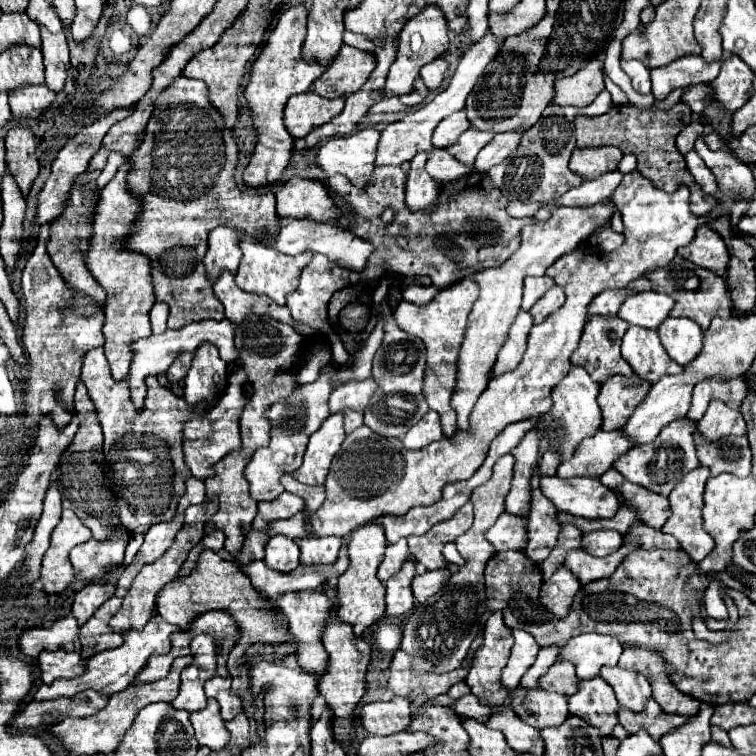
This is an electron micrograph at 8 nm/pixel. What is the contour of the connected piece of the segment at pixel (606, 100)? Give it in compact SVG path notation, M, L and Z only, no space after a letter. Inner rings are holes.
M604 89L588 107L584 107L580 113L582 115L586 115L586 117L594 117L594 115L602 115L602 113L606 113L608 109L610 109L610 105L612 105L612 99L610 99L610 93Z

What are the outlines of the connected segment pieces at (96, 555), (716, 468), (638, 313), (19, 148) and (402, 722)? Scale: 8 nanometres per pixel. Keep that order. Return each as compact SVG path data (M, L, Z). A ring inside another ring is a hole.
M118 527L116 535L106 543L90 539L82 545L76 545L70 551L70 561L74 565L76 579L100 581L106 575L108 565L122 563L126 545L128 545L128 531L124 527Z
M696 431L698 459L712 475L732 473L736 477L748 477L752 469L752 453L746 437L724 437L716 443L706 443Z
M644 291L630 295L620 311L618 317L628 321L630 325L638 325L644 329L656 329L670 313L672 301L668 295L656 293L656 291Z
M16 127L16 129L8 131L8 135L6 135L6 167L24 197L30 193L30 187L40 171L34 151L36 151L36 143L34 143L34 135L30 129Z
M394 697L392 701L364 705L360 721L372 735L392 735L408 729L412 719L410 716L410 699Z

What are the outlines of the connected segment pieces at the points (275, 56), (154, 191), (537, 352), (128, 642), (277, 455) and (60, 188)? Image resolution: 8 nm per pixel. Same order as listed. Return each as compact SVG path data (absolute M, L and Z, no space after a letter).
M296 5L290 11L284 11L280 15L278 25L270 33L262 53L254 61L248 83L244 87L244 97L252 111L252 123L258 133L254 153L242 175L244 185L248 185L252 189L282 181L282 175L290 163L290 155L292 155L292 147L294 147L294 139L288 135L288 131L284 127L286 101L292 95L306 93L310 89L310 85L326 71L324 65L306 63L302 59L304 31L306 31L306 9L302 5Z
M180 75L178 79L174 79L170 87L166 87L158 95L156 109L148 121L146 139L134 151L134 155L126 159L118 153L112 153L108 157L106 167L102 169L98 177L98 187L102 189L104 183L108 183L116 175L122 163L126 161L134 163L128 173L128 185L130 185L130 191L142 199L142 213L134 223L134 233L128 237L128 249L144 253L152 259L154 295L158 301L166 301L170 305L170 317L168 317L170 329L180 329L188 323L196 323L204 319L214 319L214 321L224 319L224 307L216 299L212 285L206 279L206 271L202 263L206 255L208 233L214 227L226 225L226 227L238 229L244 233L244 237L254 239L254 241L262 241L264 237L278 235L278 229L282 227L280 217L276 213L276 197L272 191L258 195L254 191L252 193L240 191L234 185L232 175L234 175L236 159L238 159L238 147L236 147L236 141L232 139L232 131L224 129L222 115L214 111L214 107L210 105L206 85L202 81Z
M638 171L624 175L612 195L616 209L624 213L624 245L598 255L574 251L560 257L546 271L546 275L564 289L566 303L544 323L532 327L528 349L520 365L510 373L490 379L488 389L480 395L470 415L470 431L460 431L450 439L444 437L428 447L412 451L406 449L400 439L382 437L366 425L358 427L344 439L338 455L332 459L330 473L326 477L326 501L310 515L312 535L348 537L354 529L370 523L378 515L404 515L416 505L436 503L444 485L464 481L474 475L474 471L484 463L492 439L502 433L506 425L546 415L552 407L552 389L570 371L570 355L576 351L582 327L586 325L588 303L604 289L622 289L630 281L642 277L648 269L666 267L666 263L674 259L676 251L694 239L696 227L716 217L716 213L694 217L690 213L689 198L687 187L666 193L656 189L650 179L642 177Z
M158 615L152 617L152 621L144 627L144 631L130 631L124 635L124 643L116 649L110 651L102 651L94 657L90 657L86 661L86 673L82 673L76 679L56 679L52 685L40 685L36 689L36 693L32 695L32 701L44 701L44 699L58 699L58 697L74 697L76 693L82 693L86 689L96 689L102 695L114 695L118 691L124 691L128 685L132 685L132 681L136 679L136 675L140 673L140 669L146 665L148 657L154 653L166 653L168 651L168 637L172 633L180 631L178 627L166 627L166 621L162 621Z
M320 375L310 385L298 385L288 399L282 399L274 403L266 411L266 419L270 421L270 445L256 451L256 455L250 459L250 463L244 469L244 477L250 483L250 495L256 501L272 501L276 499L284 487L280 483L280 477L284 473L292 473L302 463L302 453L308 445L308 439L312 433L320 429L324 419L330 415L328 409L328 397L334 389L332 375Z
M134 107L114 109L114 111L110 111L110 115L100 117L100 119L94 119L90 125L82 127L74 137L68 139L68 143L60 149L58 159L52 163L52 173L50 173L50 177L48 177L42 193L38 195L38 217L36 217L34 233L38 233L38 229L40 229L44 223L48 223L50 219L54 219L54 217L58 217L58 215L62 213L62 207L64 207L64 203L66 203L66 195L70 193L70 187L72 187L76 175L80 175L80 173L84 173L84 171L88 169L88 161L90 161L92 155L98 151L98 147L102 147L102 139L104 139L104 135L108 133L108 129L110 129L116 121L126 119L132 111L134 111Z

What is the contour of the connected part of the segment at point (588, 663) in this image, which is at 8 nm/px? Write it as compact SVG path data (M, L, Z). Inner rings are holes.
M582 633L566 643L560 659L576 667L578 679L594 679L600 667L614 667L622 655L622 645L610 635Z

